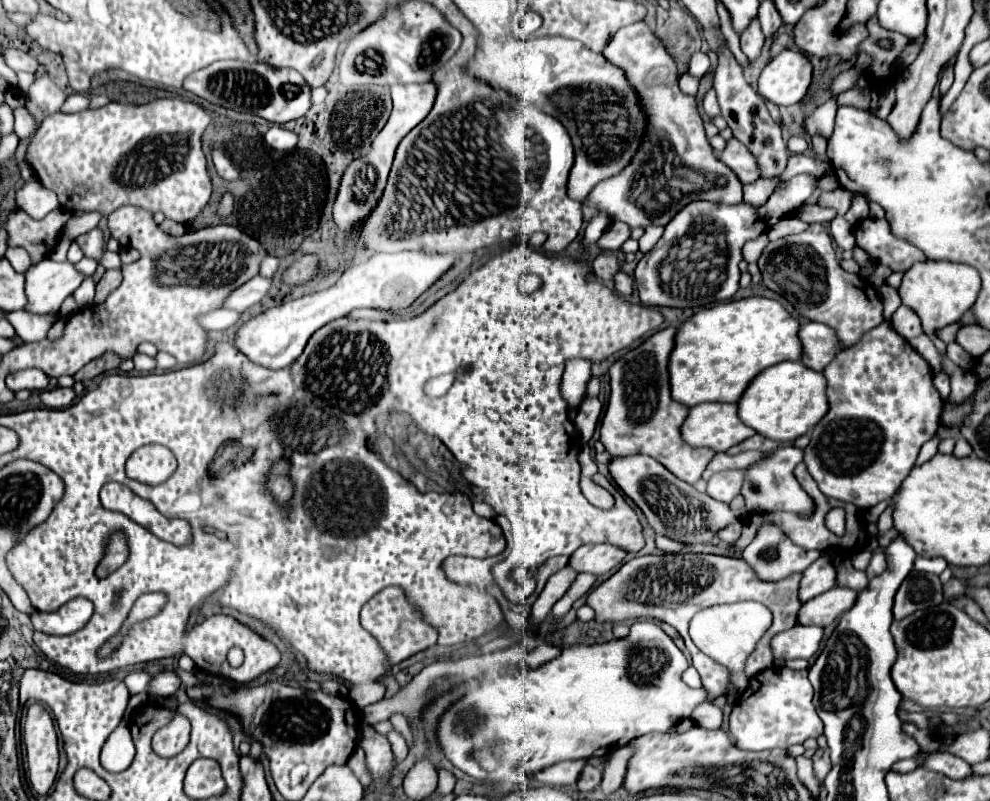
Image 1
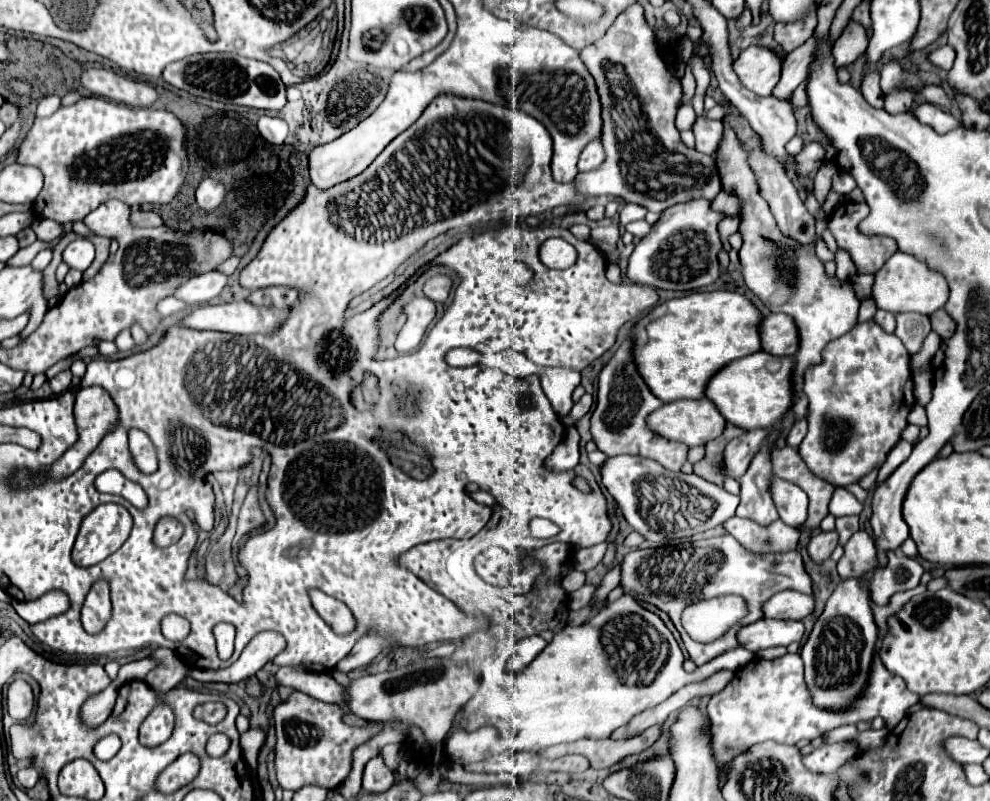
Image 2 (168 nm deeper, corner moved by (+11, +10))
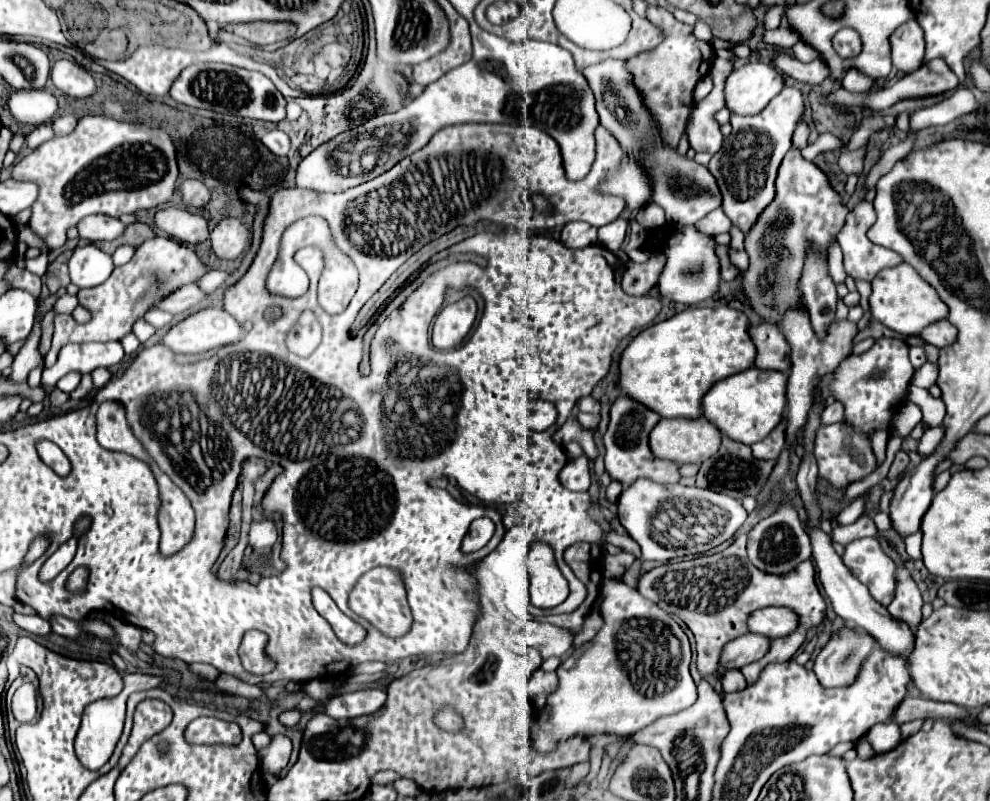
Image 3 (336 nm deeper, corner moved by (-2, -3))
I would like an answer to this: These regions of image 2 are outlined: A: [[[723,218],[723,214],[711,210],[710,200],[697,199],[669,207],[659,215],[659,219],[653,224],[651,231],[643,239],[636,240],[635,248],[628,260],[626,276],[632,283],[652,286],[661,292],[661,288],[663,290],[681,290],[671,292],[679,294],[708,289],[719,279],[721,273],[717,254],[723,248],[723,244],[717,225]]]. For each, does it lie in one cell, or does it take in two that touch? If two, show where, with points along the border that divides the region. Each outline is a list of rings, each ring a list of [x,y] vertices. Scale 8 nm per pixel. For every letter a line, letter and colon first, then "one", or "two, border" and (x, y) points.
A: one

